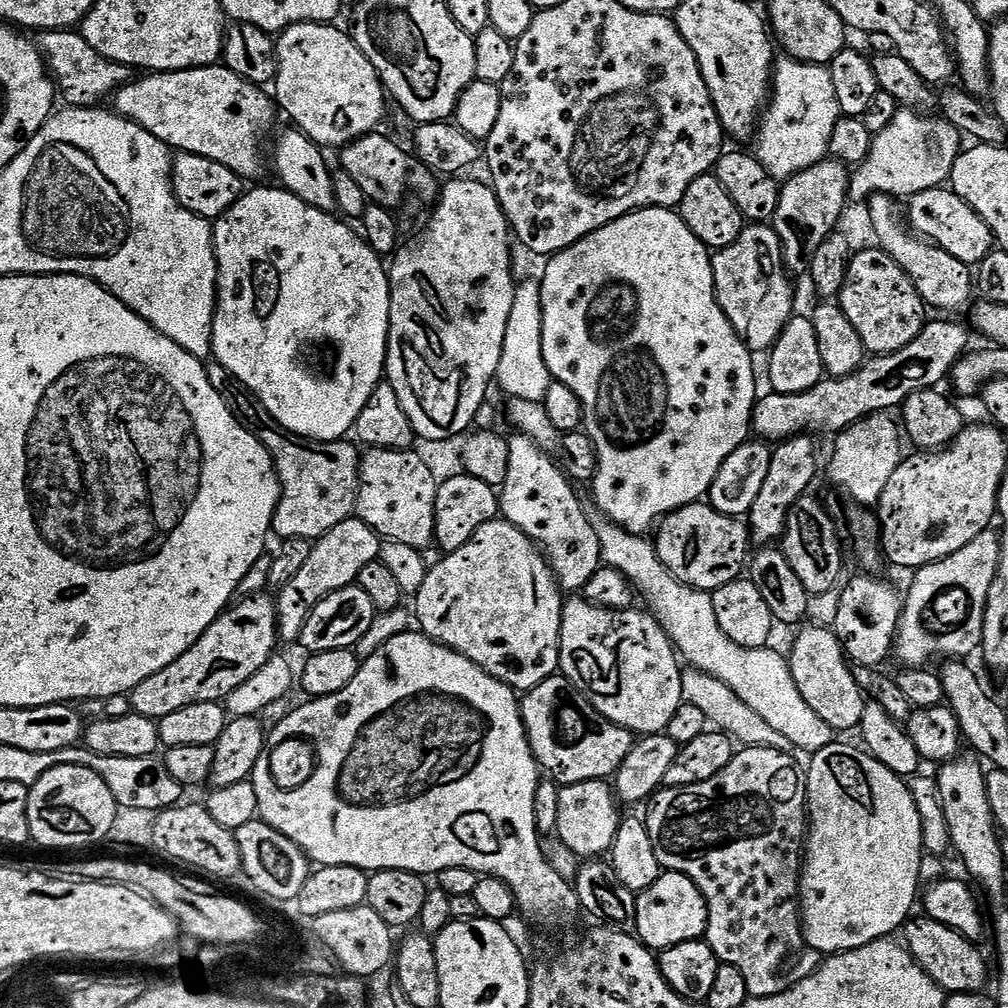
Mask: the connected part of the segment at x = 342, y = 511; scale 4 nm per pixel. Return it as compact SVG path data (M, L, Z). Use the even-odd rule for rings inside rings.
M212 362L207 365L210 386L218 390L222 402L230 410L232 417L239 422L246 431L254 434L262 446L270 454L270 458L276 467L276 473L280 479L280 501L276 507L276 513L272 519L272 532L280 535L281 541L285 540L310 540L317 541L334 526L338 526L342 521L349 519L356 510L356 491L360 485L360 457L361 449L355 443L348 444L347 439L329 440L321 442L319 440L303 440L301 436L296 436L292 432L287 432L275 418L269 414L261 404L257 404L255 399L250 395L247 388L233 380L223 366Z

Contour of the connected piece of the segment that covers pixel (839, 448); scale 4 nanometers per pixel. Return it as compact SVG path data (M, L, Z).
M888 414L865 416L835 437L836 445L833 446L832 457L828 460L828 476L834 487L841 488L856 503L853 505L879 505L882 490L886 490L886 482L890 482L890 474L898 470L902 459L902 432L897 421L895 424L890 417Z

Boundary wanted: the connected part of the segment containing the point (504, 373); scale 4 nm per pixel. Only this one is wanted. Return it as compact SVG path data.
M533 278L523 284L517 283L514 294L514 306L510 306L510 322L506 322L506 338L502 338L502 358L498 362L495 383L505 392L505 397L538 401L543 403L546 391L554 383L549 368L546 366L545 356L542 354L542 294L539 279Z

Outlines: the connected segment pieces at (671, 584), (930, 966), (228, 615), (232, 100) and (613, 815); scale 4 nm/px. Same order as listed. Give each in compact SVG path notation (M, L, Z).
M607 518L599 519L593 519L592 525L598 534L603 567L618 570L628 579L639 599L641 596L648 603L647 611L660 623L673 648L685 661L688 659L691 667L710 674L728 686L742 702L746 702L746 706L750 706L750 710L754 710L754 714L758 714L758 718L762 718L762 722L766 722L766 726L778 730L778 734L782 734L793 749L801 748L807 754L815 754L833 743L834 729L826 726L826 722L822 722L822 718L818 718L814 710L806 706L802 694L798 694L785 653L775 652L772 646L743 648L730 642L730 638L722 634L718 618L714 618L712 593L691 588L676 580L658 558L656 545L651 539L640 534L629 534Z
M912 918L905 923L902 932L908 935L906 947L911 953L913 960L919 964L928 978L943 988L945 993L955 994L958 992L979 993L984 983L989 983L990 972L984 966L984 958L976 949L973 941L967 940L962 934L958 934L953 928L942 926L938 922L927 918L916 920Z
M261 594L233 603L206 629L202 638L198 638L198 642L194 642L190 650L186 650L186 654L182 654L173 664L166 666L166 670L146 678L146 682L142 682L131 692L131 711L137 716L145 716L159 722L166 718L166 714L174 714L174 710L182 710L186 706L227 701L229 694L238 690L238 686L242 686L246 678L254 678L254 674L258 674L258 670L266 666L266 662L272 659L277 651L276 644L278 645L278 617L273 597Z
M219 63L210 64L207 68L183 68L177 72L154 72L141 76L144 76L141 80L133 79L114 93L114 108L119 115L142 126L177 153L189 152L222 162L222 166L234 170L234 174L248 178L252 172L252 156L260 152L260 136L266 135L276 120L273 97L269 93L267 96L263 87L250 83Z
M587 780L561 787L558 793L555 835L560 836L559 843L577 858L603 857L600 855L603 852L605 855L611 849L614 834L622 819L621 813L616 813L617 801L613 789L605 781Z

